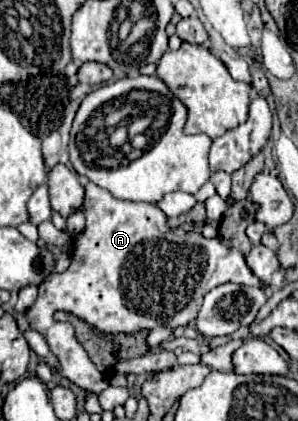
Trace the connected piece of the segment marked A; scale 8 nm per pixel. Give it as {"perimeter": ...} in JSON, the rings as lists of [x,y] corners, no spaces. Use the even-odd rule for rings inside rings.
{"perimeter":[[[88,182],[82,208],[86,214],[86,226],[82,234],[72,240],[72,260],[68,270],[62,274],[50,274],[40,284],[34,304],[24,312],[28,326],[38,330],[42,336],[52,328],[52,314],[68,308],[74,308],[74,316],[88,322],[102,334],[130,336],[158,326],[166,326],[170,330],[186,326],[196,318],[204,294],[212,288],[210,280],[214,270],[216,286],[232,280],[236,284],[260,288],[260,282],[256,282],[256,276],[248,270],[240,250],[222,244],[218,238],[208,240],[198,230],[172,230],[166,222],[166,214],[154,204],[118,200],[108,190]],[[80,272],[86,272],[86,276],[78,276]],[[114,274],[120,274],[122,306],[120,296],[114,302]]]}

